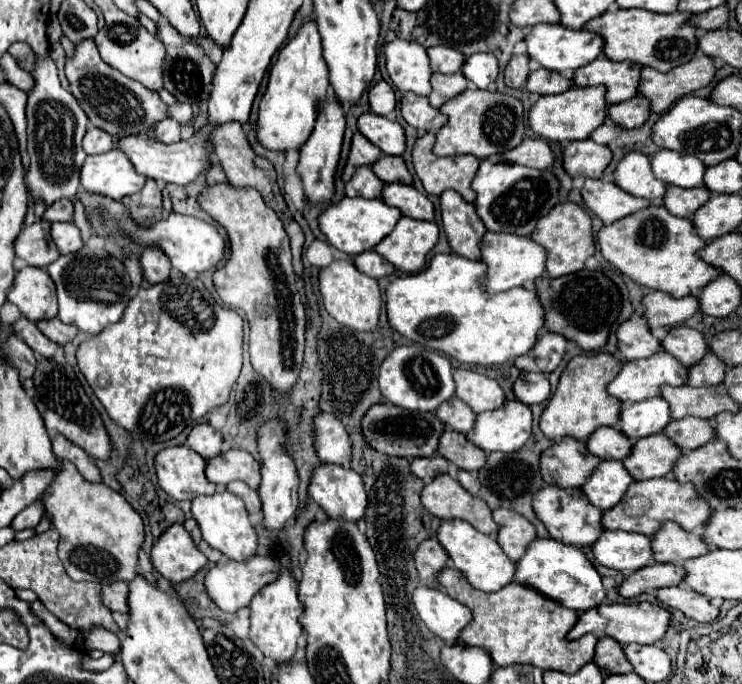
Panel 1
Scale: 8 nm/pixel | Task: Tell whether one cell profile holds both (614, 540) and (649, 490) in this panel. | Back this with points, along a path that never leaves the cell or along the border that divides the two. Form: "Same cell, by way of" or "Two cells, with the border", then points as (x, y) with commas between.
Two cells, with the border (603, 530), (627, 531), (630, 533), (646, 535), (646, 537), (651, 538)

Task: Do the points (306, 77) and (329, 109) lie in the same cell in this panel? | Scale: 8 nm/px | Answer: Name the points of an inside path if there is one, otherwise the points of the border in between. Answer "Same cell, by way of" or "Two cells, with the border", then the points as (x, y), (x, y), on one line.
Two cells, with the border (299, 150), (304, 146), (304, 143), (306, 143), (314, 130), (319, 111), (319, 102), (322, 102), (331, 92)

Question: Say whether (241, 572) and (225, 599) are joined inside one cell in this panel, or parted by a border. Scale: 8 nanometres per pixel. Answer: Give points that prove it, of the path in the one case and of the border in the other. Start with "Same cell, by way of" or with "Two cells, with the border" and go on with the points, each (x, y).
Same cell, by way of (235, 586)

